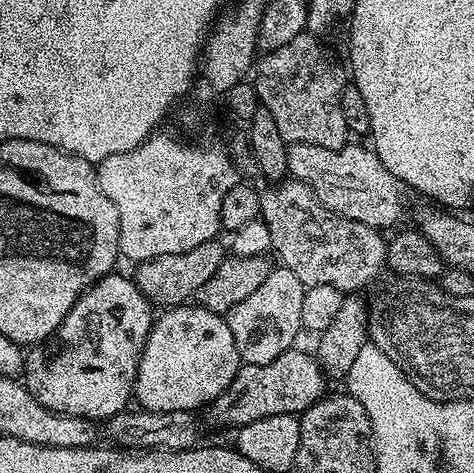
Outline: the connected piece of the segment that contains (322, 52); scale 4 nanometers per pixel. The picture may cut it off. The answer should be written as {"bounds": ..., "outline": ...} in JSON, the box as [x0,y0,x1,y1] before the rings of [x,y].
{"bounds":[253,32,351,150],"outline":[[[304,32],[287,42],[286,45],[279,47],[277,50],[264,53],[255,64],[253,74],[253,85],[257,91],[257,98],[260,107],[266,108],[271,114],[271,118],[275,118],[275,126],[279,126],[279,134],[283,134],[283,138],[289,144],[298,144],[299,142],[307,142],[311,146],[323,146],[327,150],[339,150],[345,147],[350,139],[351,133],[347,122],[343,122],[343,109],[339,106],[339,94],[343,94],[345,85],[349,82],[344,65],[337,62],[336,58],[318,41],[320,40],[314,33]]]}

